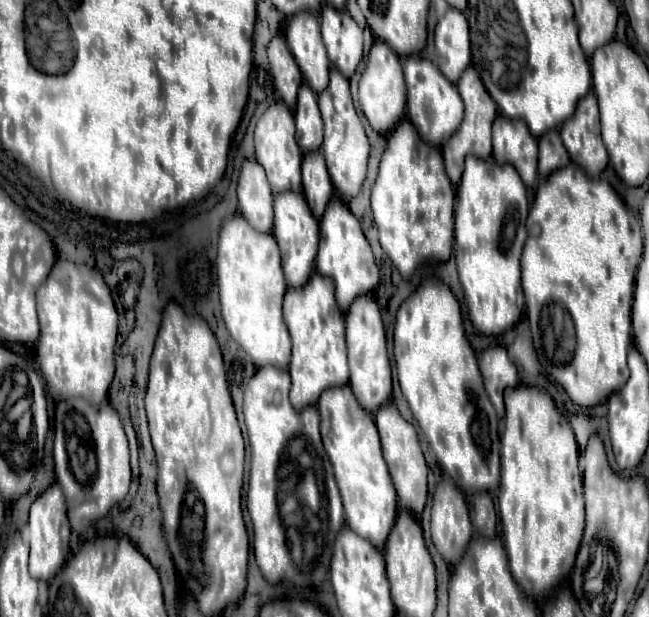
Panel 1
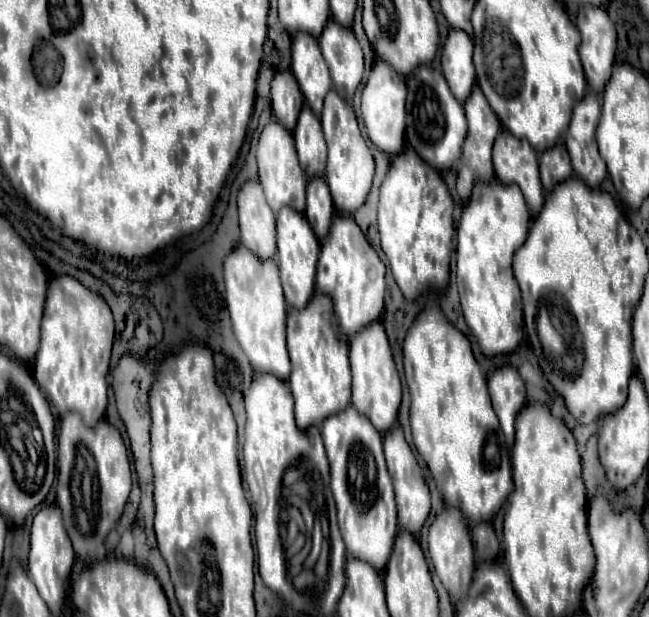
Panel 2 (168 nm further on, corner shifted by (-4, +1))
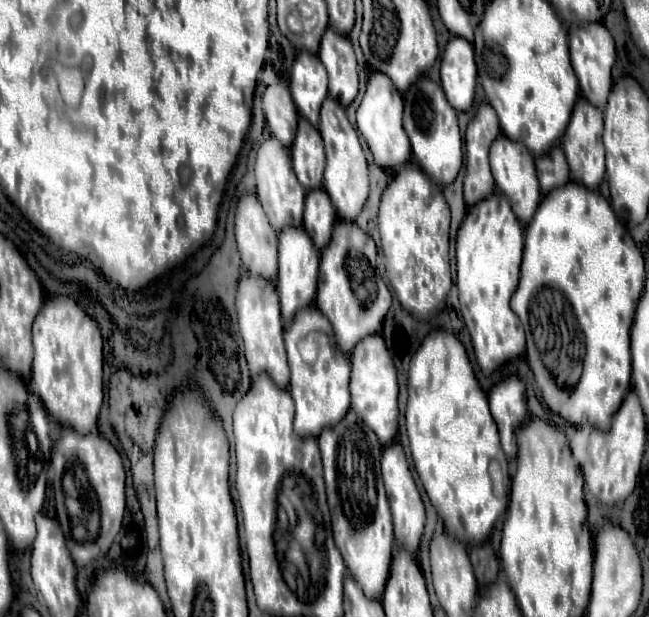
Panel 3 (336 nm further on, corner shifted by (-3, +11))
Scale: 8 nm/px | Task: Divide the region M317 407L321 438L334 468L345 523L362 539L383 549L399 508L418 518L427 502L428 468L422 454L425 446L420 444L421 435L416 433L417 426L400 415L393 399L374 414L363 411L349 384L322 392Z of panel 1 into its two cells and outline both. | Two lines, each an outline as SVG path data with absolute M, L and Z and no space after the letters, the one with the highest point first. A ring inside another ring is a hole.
M349 384L330 387L319 398L321 438L339 488L345 523L374 547L383 549L399 506L373 414L363 411Z
M393 399L378 408L373 414L373 419L375 427L378 427L379 441L382 443L383 459L386 460L397 493L398 506L418 518L422 515L422 510L427 502L429 478L426 479L428 468L424 462L424 454L422 454L425 446L420 444L421 435L416 433L417 426L400 415Z

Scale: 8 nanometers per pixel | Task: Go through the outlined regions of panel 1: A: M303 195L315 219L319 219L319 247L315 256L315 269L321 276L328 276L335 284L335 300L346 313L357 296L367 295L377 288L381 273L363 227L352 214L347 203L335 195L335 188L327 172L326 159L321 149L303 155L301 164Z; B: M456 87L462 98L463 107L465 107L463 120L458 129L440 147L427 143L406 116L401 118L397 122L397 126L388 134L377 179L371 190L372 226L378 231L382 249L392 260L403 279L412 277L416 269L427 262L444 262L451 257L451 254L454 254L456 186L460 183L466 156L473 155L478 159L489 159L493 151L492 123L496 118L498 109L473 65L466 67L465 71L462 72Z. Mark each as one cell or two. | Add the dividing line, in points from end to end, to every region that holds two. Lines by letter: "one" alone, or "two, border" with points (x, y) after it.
A: two, border (335, 195), (326, 205), (320, 219)
B: two, border (441, 147), (445, 173), (455, 186)

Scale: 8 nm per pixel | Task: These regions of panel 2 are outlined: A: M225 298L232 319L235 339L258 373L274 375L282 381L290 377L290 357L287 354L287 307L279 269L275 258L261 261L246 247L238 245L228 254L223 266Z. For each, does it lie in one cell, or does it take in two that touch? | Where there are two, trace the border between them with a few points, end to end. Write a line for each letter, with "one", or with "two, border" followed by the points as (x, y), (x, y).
A: one

